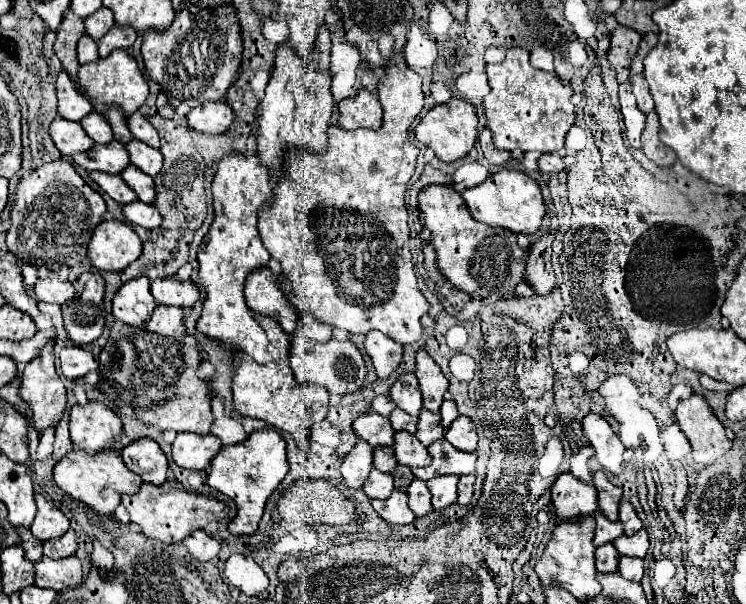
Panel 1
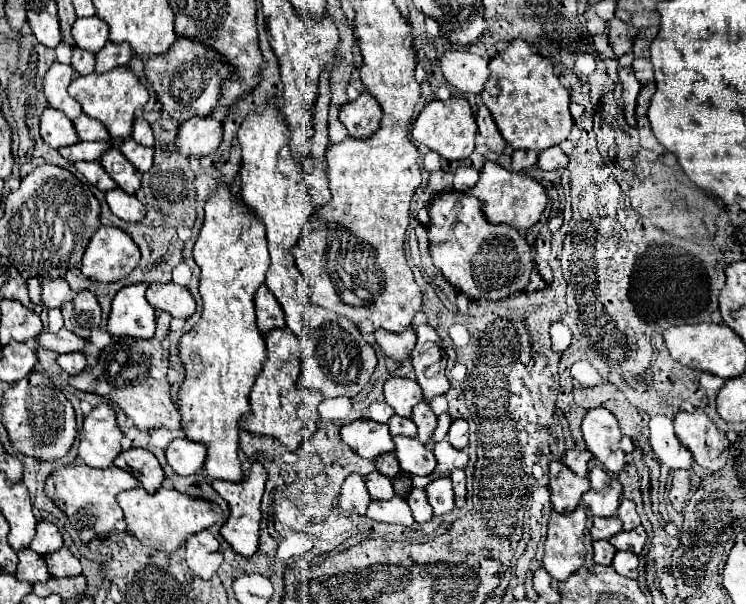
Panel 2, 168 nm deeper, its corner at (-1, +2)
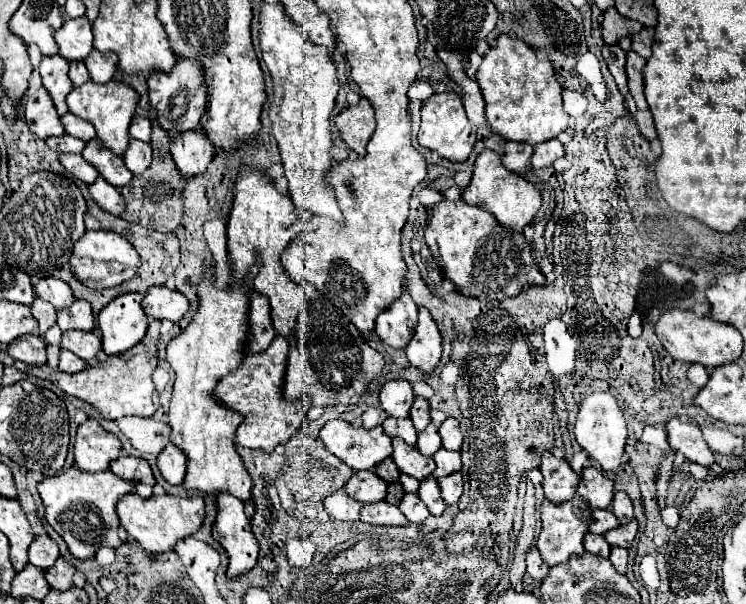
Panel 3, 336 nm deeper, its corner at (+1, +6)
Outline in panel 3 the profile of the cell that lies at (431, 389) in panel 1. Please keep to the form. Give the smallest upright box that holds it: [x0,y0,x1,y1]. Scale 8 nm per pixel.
[406,307,442,375]

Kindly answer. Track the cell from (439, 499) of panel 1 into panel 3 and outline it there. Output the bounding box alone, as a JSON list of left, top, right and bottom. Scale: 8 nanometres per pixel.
[418,475,446,515]

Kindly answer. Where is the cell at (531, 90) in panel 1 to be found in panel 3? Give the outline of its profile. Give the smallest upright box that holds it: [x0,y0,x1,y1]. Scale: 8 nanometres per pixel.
[476,35,568,145]

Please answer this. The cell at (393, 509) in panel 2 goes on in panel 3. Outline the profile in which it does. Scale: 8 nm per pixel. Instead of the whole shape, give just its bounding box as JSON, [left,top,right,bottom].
[360,501,408,525]

